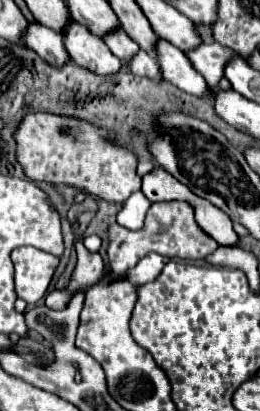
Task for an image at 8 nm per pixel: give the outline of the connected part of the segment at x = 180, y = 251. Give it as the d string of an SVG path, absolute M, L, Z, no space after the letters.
M185 201L151 203L143 229L131 231L131 229L125 229L125 227L113 223L109 227L107 235L109 238L109 246L107 247L109 268L111 273L117 273L117 275L135 267L137 261L141 257L145 257L145 253L151 253L151 251L171 257L171 259L175 259L175 257L179 257L179 259L205 259L219 247L217 241L213 241L209 235L205 235L201 231L201 227L195 221L193 207Z

